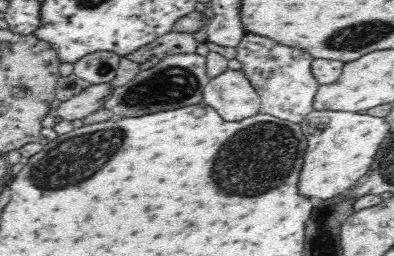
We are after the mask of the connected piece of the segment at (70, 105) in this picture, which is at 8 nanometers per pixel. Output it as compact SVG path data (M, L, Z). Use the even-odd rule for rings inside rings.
M109 83L91 85L83 92L72 96L69 100L62 101L53 113L62 120L70 120L78 124L82 118L103 108L103 99L112 92L113 88Z

